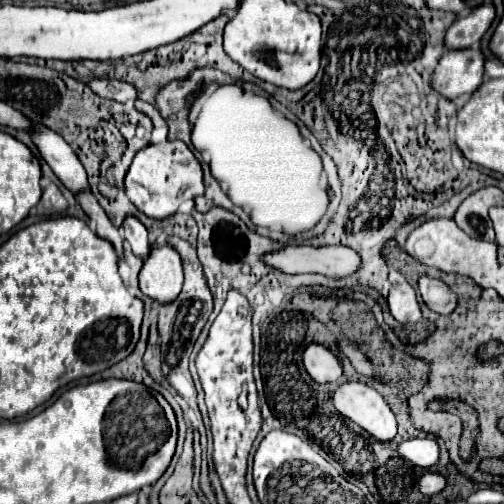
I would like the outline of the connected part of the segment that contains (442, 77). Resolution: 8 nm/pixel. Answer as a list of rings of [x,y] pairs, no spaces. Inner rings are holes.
[[[478,48],[444,50],[430,86],[444,98],[456,100],[462,94],[472,94],[484,80],[484,56]]]

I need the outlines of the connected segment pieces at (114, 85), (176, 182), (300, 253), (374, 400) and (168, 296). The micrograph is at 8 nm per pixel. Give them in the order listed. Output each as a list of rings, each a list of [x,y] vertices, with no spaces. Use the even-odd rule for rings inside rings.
[[[94,78],[88,82],[88,88],[98,94],[100,98],[116,100],[116,102],[130,102],[136,100],[136,90],[128,82],[120,80],[108,80],[108,78]]]
[[[182,140],[162,142],[162,144],[152,144],[142,148],[134,156],[134,162],[130,164],[124,186],[126,186],[126,196],[130,198],[130,202],[142,214],[156,220],[172,216],[184,200],[196,198],[204,192],[200,162],[194,158],[190,148]]]
[[[288,244],[286,248],[266,252],[262,256],[266,266],[284,274],[322,274],[326,278],[348,278],[358,272],[360,254],[348,246],[308,246]]]
[[[344,382],[332,396],[336,410],[362,426],[380,442],[390,442],[397,434],[397,421],[378,390],[364,382]]]
[[[152,244],[152,254],[144,260],[140,270],[142,294],[160,304],[170,304],[178,298],[182,282],[182,262],[176,250],[172,250],[168,244],[164,248],[156,248]]]

